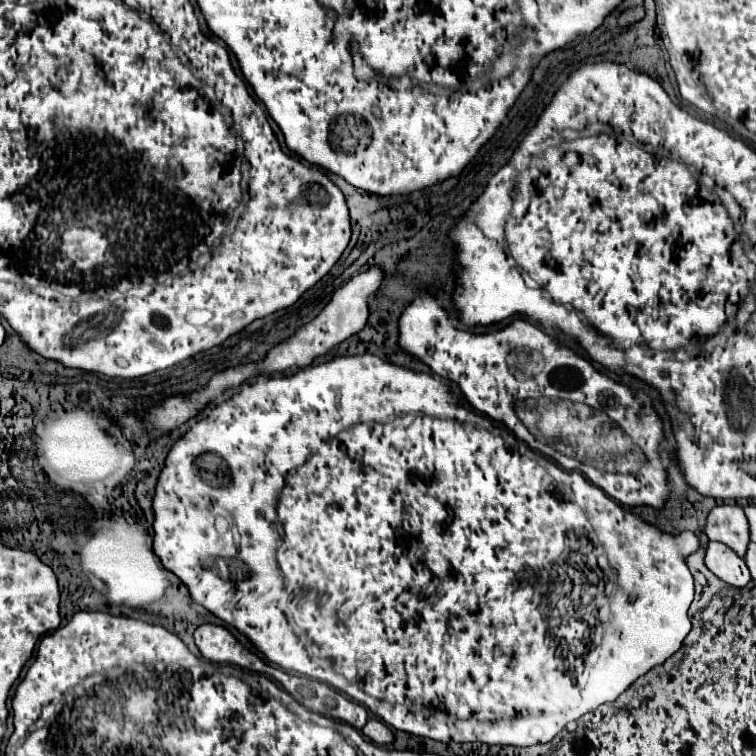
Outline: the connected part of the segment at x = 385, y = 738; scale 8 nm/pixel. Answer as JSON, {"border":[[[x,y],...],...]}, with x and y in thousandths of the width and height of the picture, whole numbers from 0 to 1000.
{"border":[[[497,951],[487,954],[487,956],[481,959],[479,970],[481,970],[492,983],[497,983],[497,985],[516,985],[516,983],[521,980],[519,967],[516,967],[505,954],[497,954]]]}

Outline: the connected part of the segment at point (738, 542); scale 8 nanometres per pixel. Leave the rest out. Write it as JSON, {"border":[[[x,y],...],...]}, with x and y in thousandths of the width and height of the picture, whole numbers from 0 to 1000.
{"border":[[[947,668],[937,679],[931,705],[939,716],[952,716],[976,737],[984,737],[989,724],[989,689],[979,668]]]}

